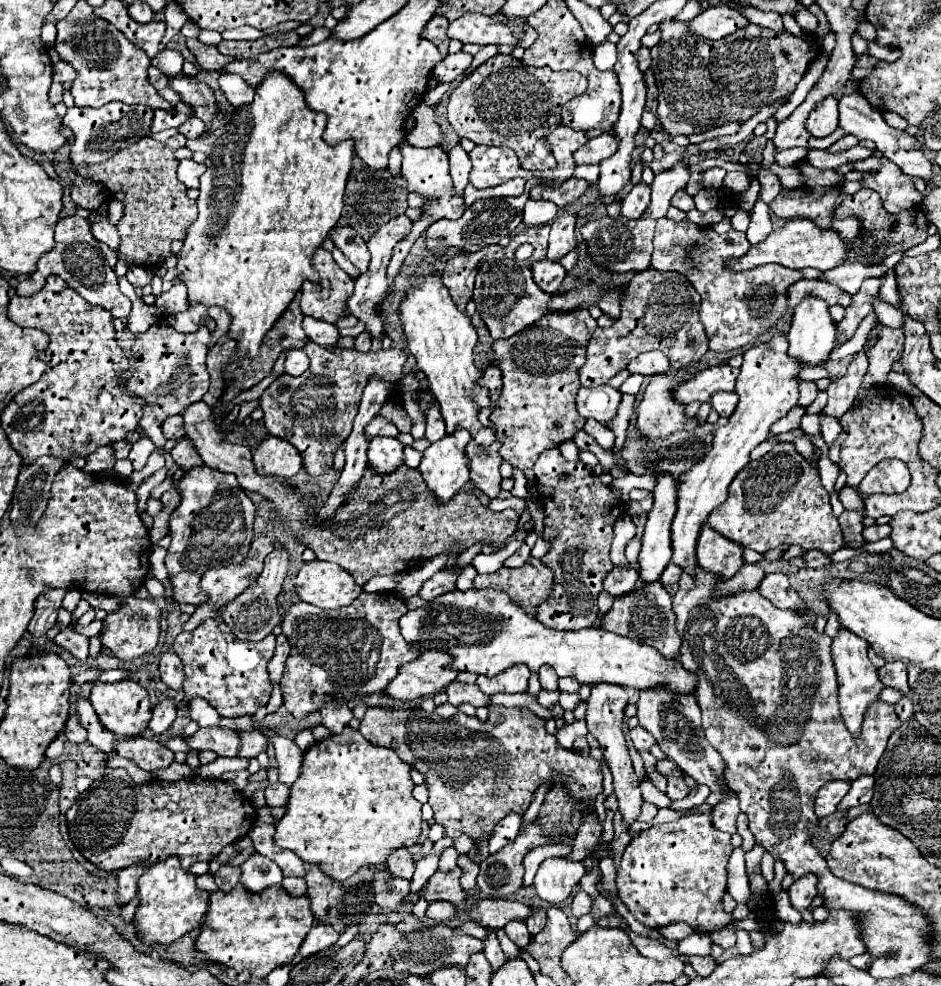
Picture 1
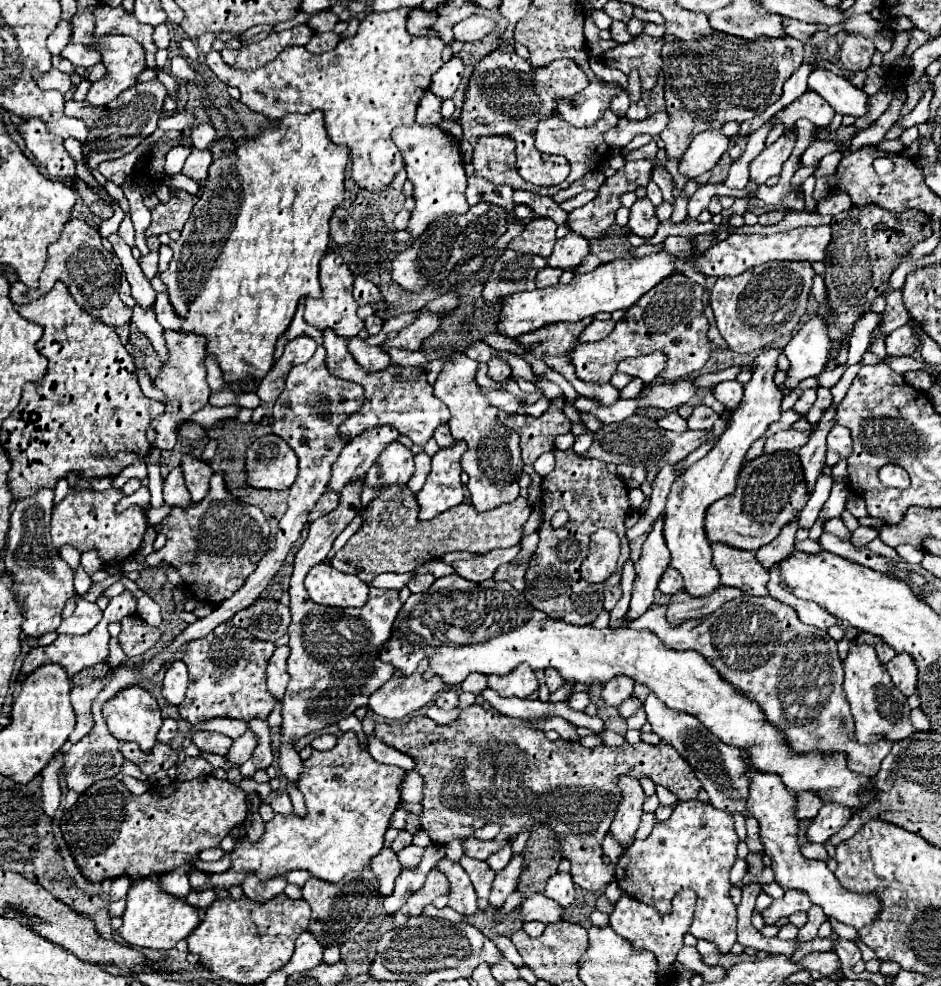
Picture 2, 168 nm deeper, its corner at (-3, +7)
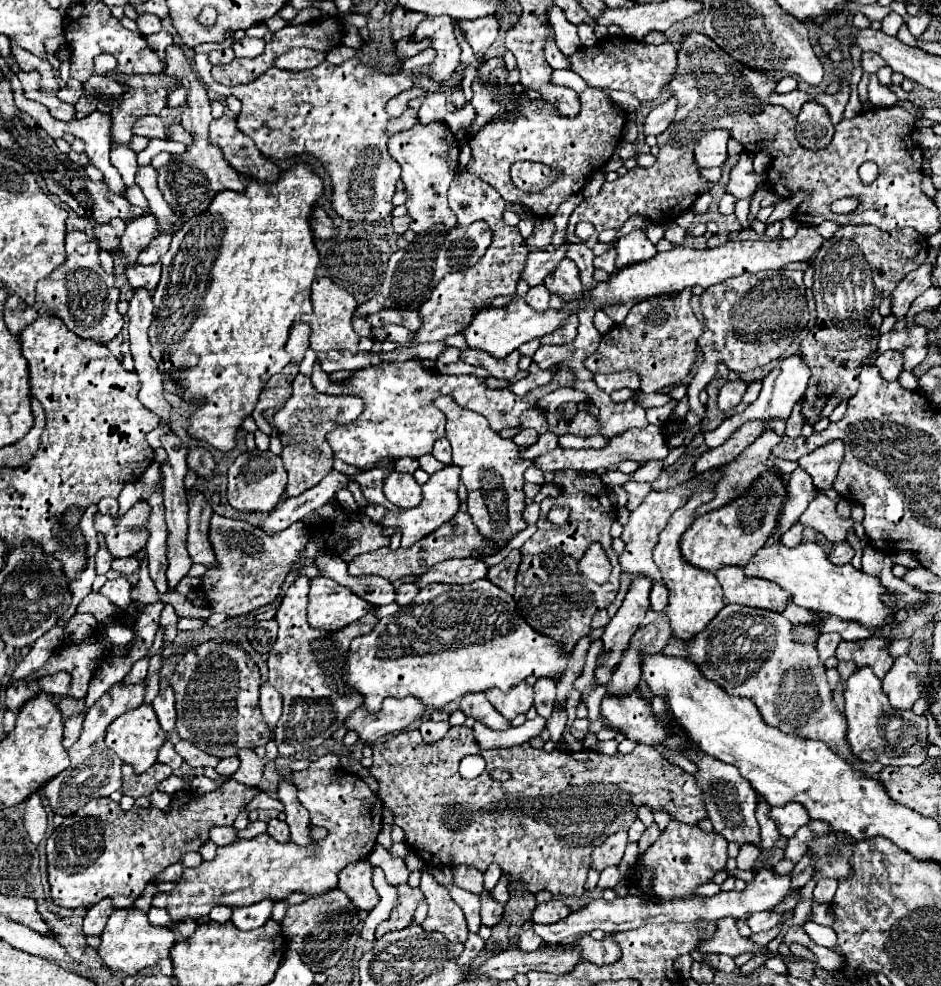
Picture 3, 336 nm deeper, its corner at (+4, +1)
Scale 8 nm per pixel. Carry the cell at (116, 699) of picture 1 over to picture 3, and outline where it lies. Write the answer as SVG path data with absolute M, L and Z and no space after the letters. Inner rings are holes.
M143 704L137 710L129 710L115 718L113 724L109 724L109 730L105 734L105 744L127 764L133 766L137 774L145 772L149 766L157 762L157 748L165 742L165 732L161 730L157 716L153 712L151 704Z

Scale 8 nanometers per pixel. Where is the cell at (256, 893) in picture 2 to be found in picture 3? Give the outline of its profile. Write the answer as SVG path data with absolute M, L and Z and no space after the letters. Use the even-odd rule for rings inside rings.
M261 900L253 906L239 906L233 910L231 920L239 930L253 930L257 926L263 926L269 920L271 908L273 908L273 902L269 900Z

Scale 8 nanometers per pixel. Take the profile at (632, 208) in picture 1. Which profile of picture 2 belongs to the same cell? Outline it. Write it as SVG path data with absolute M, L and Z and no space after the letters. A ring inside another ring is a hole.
M638 198L634 202L634 206L630 208L630 222L628 222L628 228L644 238L644 240L650 240L656 230L658 230L658 224L660 220L656 218L656 212L654 212L654 204L648 200L648 198Z

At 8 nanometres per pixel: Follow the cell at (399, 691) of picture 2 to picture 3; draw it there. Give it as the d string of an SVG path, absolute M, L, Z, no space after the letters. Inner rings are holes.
M387 698L383 708L377 714L369 714L365 706L359 706L345 720L347 730L355 730L363 744L371 744L391 732L401 732L419 720L425 712L425 706L419 698Z

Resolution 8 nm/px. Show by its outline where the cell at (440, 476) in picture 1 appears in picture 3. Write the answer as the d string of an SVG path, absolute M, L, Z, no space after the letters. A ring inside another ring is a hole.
M449 464L443 470L437 470L431 474L431 478L423 484L423 500L421 506L415 506L413 510L401 510L401 512L389 512L383 518L383 526L399 526L403 532L401 546L409 548L413 542L423 538L425 534L431 534L435 528L439 528L443 522L453 518L459 510L459 498L457 498L457 486L459 486L459 466Z

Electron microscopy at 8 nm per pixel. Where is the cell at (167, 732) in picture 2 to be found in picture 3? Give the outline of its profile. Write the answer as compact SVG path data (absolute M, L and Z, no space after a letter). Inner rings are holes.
M165 740L165 742L163 742L157 760L163 762L163 764L169 764L173 770L177 770L177 768L181 766L181 762L183 762L183 758L173 750L173 742L171 742L171 740Z

